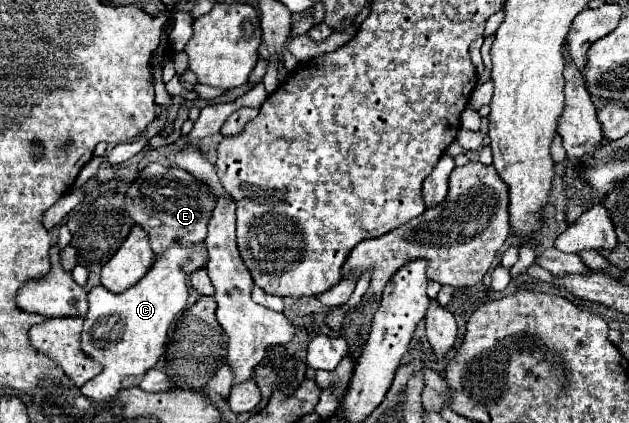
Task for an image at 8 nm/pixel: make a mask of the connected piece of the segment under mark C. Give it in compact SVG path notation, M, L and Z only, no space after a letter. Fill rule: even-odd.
M174 241L154 259L148 273L124 293L106 291L104 285L94 285L88 291L88 313L84 317L80 347L84 355L100 363L104 369L80 389L84 397L94 401L110 401L120 389L138 385L142 373L156 365L164 353L170 323L186 307L188 273L184 271L184 265L192 261L192 253L208 253L206 243L184 245Z

